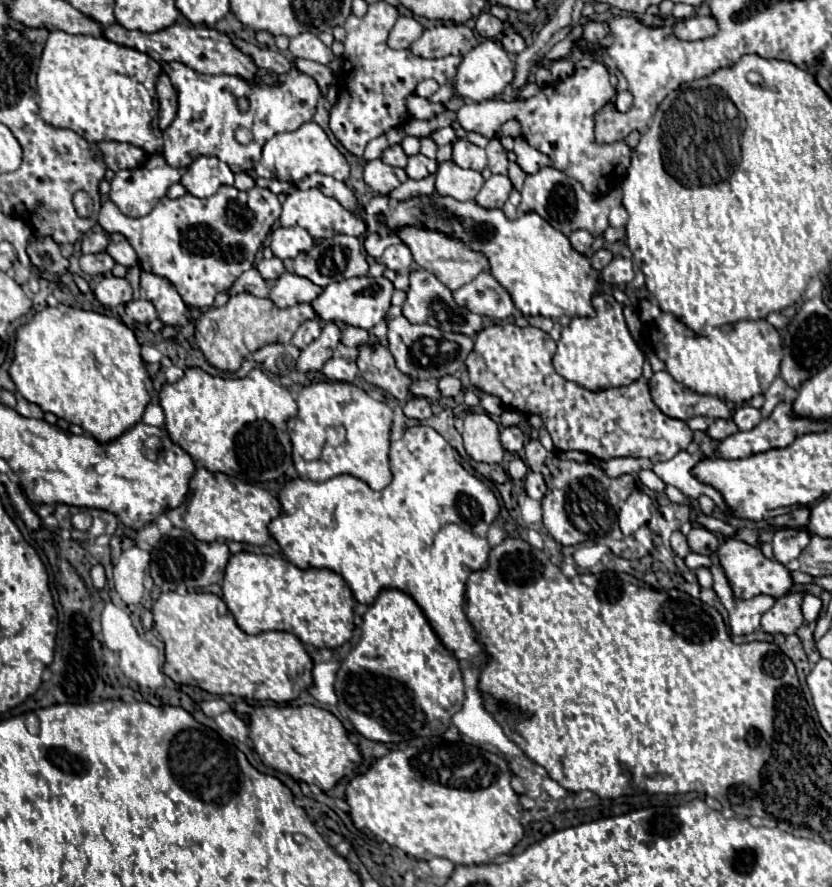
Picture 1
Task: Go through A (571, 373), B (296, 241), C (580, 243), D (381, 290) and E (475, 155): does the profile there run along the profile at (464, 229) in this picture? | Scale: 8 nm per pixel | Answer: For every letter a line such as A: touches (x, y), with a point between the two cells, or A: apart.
A: touches (591, 305)
B: apart
C: touches (574, 249)
D: apart
E: apart

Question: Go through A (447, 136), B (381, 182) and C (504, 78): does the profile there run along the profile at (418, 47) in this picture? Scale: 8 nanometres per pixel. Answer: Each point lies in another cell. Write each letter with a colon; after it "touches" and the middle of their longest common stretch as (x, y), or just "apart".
A: apart
B: apart
C: touches (471, 48)

